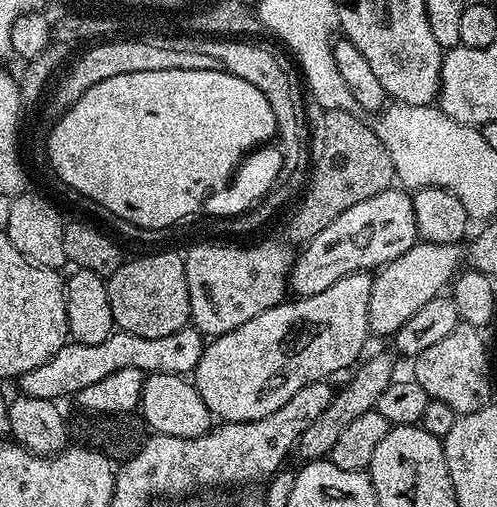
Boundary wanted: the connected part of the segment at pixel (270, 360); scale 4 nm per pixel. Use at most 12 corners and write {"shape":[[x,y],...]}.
{"shape":[[371,276],[203,346],[211,416],[252,423],[363,358]]}

